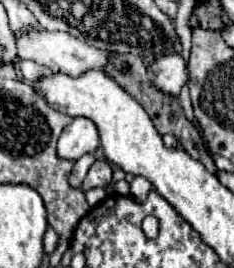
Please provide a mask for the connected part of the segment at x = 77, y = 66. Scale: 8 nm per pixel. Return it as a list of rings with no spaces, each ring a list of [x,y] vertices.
[[[30,28],[28,32],[24,32],[22,36],[16,38],[16,46],[18,46],[18,56],[20,58],[28,58],[34,60],[36,64],[48,66],[54,72],[64,72],[70,76],[78,76],[90,68],[102,70],[102,66],[108,62],[108,54],[88,46],[86,42],[82,42],[80,38],[68,34],[68,32],[48,32],[42,28]]]

